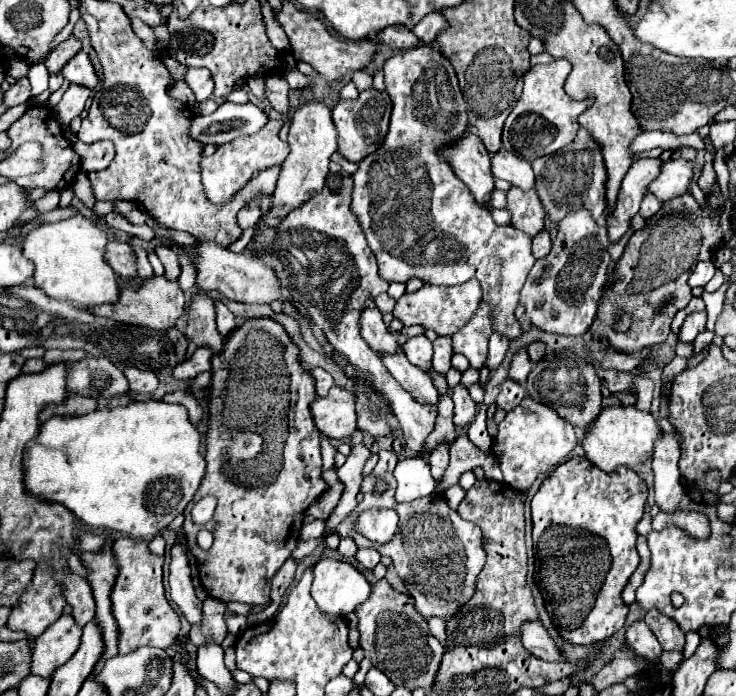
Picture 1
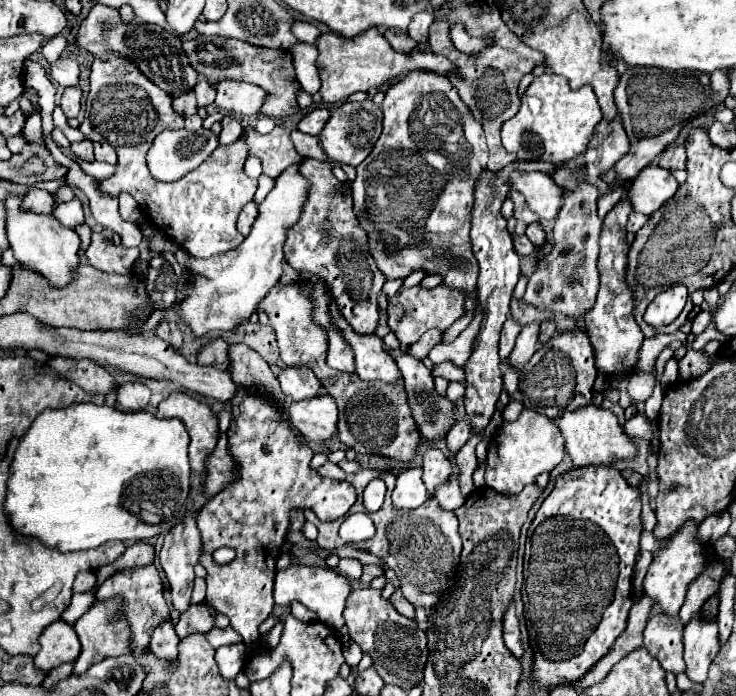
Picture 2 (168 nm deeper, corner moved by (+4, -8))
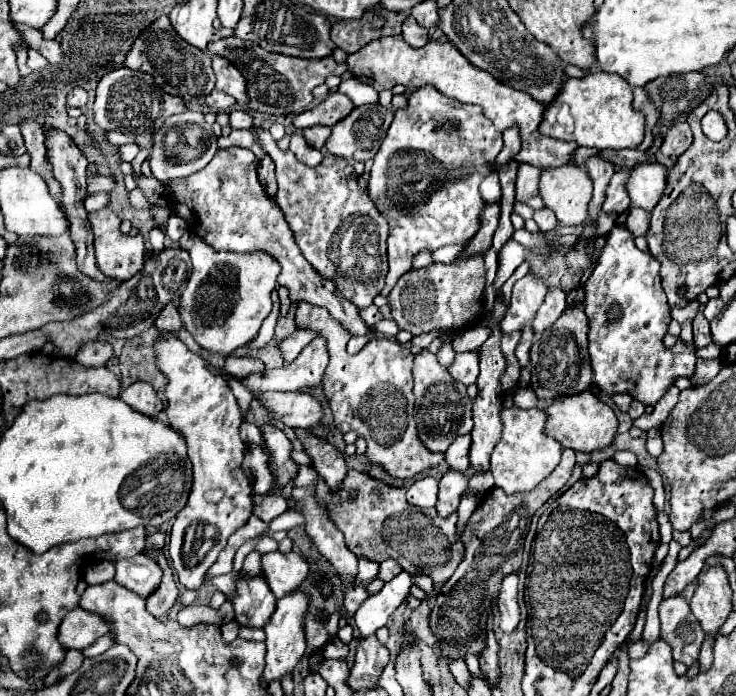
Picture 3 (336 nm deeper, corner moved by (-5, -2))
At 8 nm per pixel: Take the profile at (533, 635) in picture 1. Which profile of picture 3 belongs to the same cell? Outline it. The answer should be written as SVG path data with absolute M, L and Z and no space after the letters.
M507 574L501 582L501 592L497 598L501 614L501 630L511 634L519 624L519 606L517 606L517 574Z

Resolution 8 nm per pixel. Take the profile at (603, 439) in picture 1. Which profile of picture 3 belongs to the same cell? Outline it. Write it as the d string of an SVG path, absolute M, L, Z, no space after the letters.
M583 390L573 396L549 400L545 404L541 404L541 408L547 414L547 424L545 424L543 432L549 438L555 438L563 448L571 448L571 450L579 450L579 452L603 450L613 442L613 438L617 434L615 412L589 390Z

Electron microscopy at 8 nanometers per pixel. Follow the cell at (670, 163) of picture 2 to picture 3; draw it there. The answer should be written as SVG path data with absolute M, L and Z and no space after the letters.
M677 122L673 124L665 136L663 136L663 144L661 144L661 152L667 156L679 156L683 154L693 142L693 132L689 128L687 122Z

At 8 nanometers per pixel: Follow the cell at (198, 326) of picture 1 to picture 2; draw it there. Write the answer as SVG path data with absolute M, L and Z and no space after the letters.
M212 338L212 340L208 340L208 342L200 348L200 352L198 352L198 364L226 370L226 368L228 368L226 342L224 342L222 338Z

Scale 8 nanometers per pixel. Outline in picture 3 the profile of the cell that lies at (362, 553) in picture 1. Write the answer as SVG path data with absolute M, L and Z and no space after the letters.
M389 558L389 560L381 562L381 568L379 568L377 578L381 578L383 582L389 582L389 580L393 580L399 572L403 572L403 568L399 566L399 562L393 560L393 558Z

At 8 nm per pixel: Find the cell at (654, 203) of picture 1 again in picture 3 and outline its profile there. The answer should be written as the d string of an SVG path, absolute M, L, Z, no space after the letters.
M631 206L629 214L627 214L627 220L625 220L625 228L633 236L645 236L645 232L649 230L649 220L651 220L651 214L647 210Z

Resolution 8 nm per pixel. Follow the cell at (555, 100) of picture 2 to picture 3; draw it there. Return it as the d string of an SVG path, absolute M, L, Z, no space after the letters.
M591 72L585 78L569 78L557 100L547 106L541 134L577 142L587 148L637 148L645 138L645 114L633 108L631 86L613 72Z

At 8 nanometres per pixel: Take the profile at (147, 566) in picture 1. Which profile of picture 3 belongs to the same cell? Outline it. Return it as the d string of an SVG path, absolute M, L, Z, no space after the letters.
M139 554L129 560L119 560L115 568L115 582L125 586L127 590L137 592L143 598L147 598L159 586L163 574L161 568L147 554Z

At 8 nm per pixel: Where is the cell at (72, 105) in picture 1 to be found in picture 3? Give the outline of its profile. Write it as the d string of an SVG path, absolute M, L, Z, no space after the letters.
M75 86L69 94L67 94L67 106L75 106L75 108L83 108L87 104L87 92L81 86Z

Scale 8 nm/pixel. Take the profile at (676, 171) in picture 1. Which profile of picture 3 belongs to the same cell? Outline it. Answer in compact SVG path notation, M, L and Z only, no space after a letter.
M659 162L635 166L625 186L631 198L631 204L651 212L665 188L665 174L667 174L667 168Z

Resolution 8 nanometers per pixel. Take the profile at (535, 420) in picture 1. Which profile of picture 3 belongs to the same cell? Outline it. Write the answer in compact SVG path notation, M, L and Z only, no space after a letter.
M511 406L501 412L501 420L503 420L503 436L495 446L491 458L491 474L495 476L495 486L503 488L507 494L533 490L559 464L561 444L543 434L545 412L539 408L521 410L517 406Z

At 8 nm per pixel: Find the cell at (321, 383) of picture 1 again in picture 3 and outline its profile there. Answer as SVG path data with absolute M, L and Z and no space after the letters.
M315 338L303 352L297 356L295 362L265 370L261 374L251 374L241 380L241 384L249 392L257 390L281 390L281 392L297 392L307 386L319 386L323 372L329 364L329 352L325 338Z

